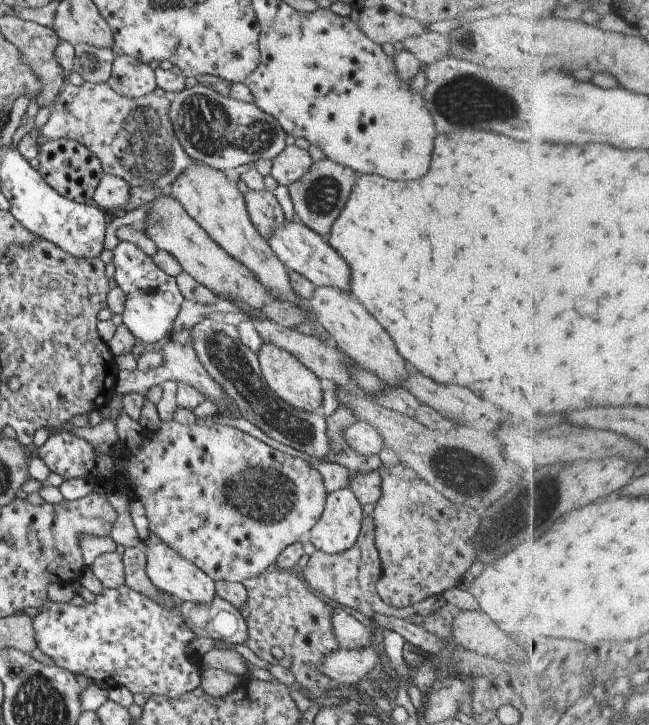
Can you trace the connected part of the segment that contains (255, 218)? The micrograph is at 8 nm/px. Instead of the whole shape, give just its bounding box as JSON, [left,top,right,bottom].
[243,191,286,241]

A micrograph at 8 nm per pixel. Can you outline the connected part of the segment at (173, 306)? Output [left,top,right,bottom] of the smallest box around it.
[109,241,184,344]

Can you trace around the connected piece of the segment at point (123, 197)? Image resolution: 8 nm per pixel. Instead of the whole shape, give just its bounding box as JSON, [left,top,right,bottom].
[91,174,130,212]

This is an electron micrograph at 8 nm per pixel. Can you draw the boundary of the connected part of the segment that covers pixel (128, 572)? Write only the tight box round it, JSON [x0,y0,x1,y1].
[120,546,180,609]

